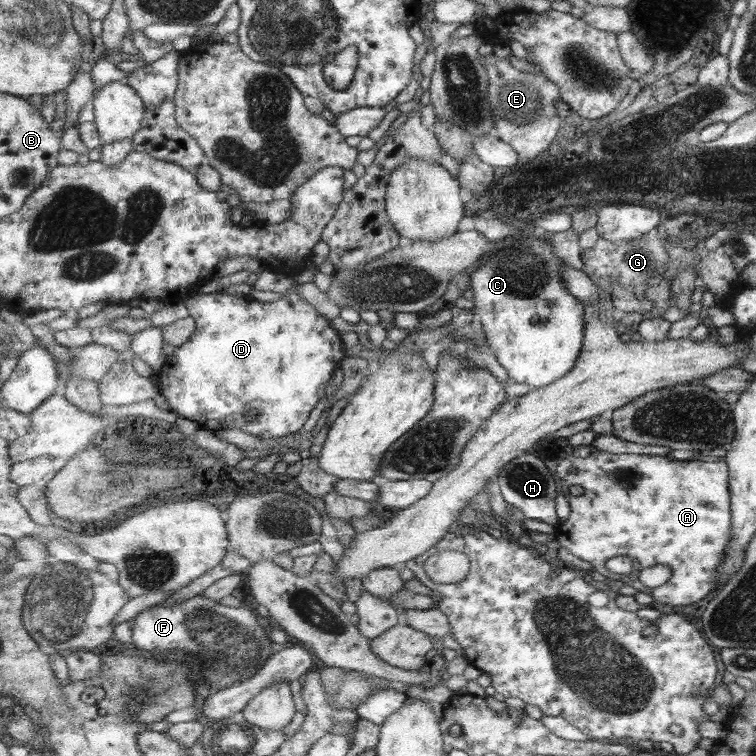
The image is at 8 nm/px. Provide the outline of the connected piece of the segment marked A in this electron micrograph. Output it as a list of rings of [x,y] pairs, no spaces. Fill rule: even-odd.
[[[591,446],[590,455],[585,458],[571,456],[557,466],[556,474],[561,479],[560,490],[573,512],[566,521],[557,526],[555,539],[560,546],[576,557],[589,562],[606,578],[622,580],[637,591],[651,594],[657,602],[671,607],[704,604],[717,586],[721,564],[727,560],[727,550],[733,530],[732,490],[730,489],[730,468],[724,460],[706,462],[703,460],[675,460],[667,455],[617,454]],[[571,486],[581,486],[583,494],[571,494]],[[615,556],[633,558],[635,566],[628,574],[616,574],[608,569],[608,560]],[[653,566],[669,566],[675,574],[662,587],[649,588],[640,581],[639,572]]]

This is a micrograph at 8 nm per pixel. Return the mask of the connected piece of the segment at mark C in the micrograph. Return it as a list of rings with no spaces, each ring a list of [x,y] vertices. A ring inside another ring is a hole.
[[[535,231],[531,236],[521,236],[519,243],[517,238],[511,238],[511,240],[503,240],[503,248],[499,248],[499,252],[493,252],[487,256],[485,264],[479,269],[473,271],[470,276],[470,288],[473,291],[474,300],[474,314],[479,317],[480,322],[485,332],[485,339],[487,347],[497,359],[498,362],[508,371],[510,378],[515,382],[526,383],[530,390],[541,388],[543,386],[552,385],[555,381],[568,375],[571,370],[576,366],[577,360],[580,358],[580,353],[584,345],[585,334],[585,308],[577,298],[573,297],[573,294],[566,287],[564,280],[564,263],[561,258],[553,252],[553,244],[550,240],[545,240],[542,236],[547,234],[540,234],[541,231]]]

